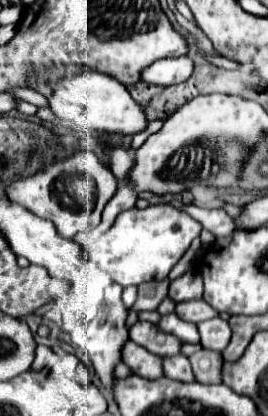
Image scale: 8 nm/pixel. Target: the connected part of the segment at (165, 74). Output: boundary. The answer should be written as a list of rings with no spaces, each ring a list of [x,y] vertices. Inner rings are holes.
[[[174,57],[174,59],[158,59],[152,65],[144,67],[140,81],[148,85],[176,85],[186,81],[192,75],[194,63],[188,57]]]

